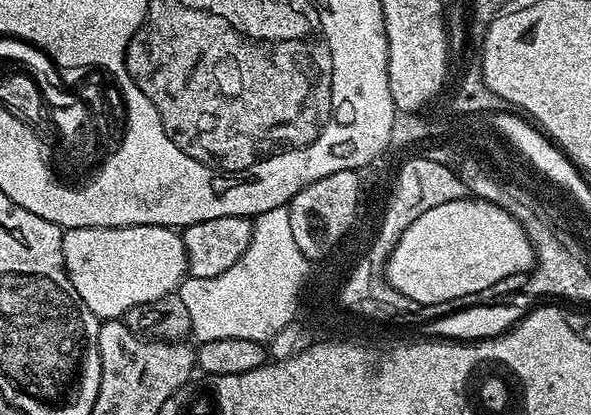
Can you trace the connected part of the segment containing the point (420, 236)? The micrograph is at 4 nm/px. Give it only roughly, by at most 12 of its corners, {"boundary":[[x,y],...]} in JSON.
{"boundary":[[466,196],[423,211],[383,274],[424,307],[528,274],[524,227]]}

